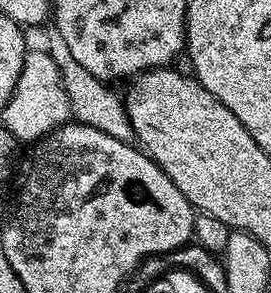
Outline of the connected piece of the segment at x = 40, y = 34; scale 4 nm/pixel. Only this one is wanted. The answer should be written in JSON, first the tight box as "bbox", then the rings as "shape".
{"bbox":[23,26,134,142],"shape":[[[27,26],[23,29],[23,38],[27,53],[43,49],[46,54],[52,56],[56,66],[60,68],[61,83],[68,95],[71,117],[88,127],[95,127],[98,131],[104,132],[108,136],[130,142],[133,139],[134,129],[127,118],[127,112],[123,99],[111,91],[113,90],[107,83],[92,76],[86,68],[81,67],[72,52],[69,51],[68,44],[65,43],[63,36],[53,26]]]}

